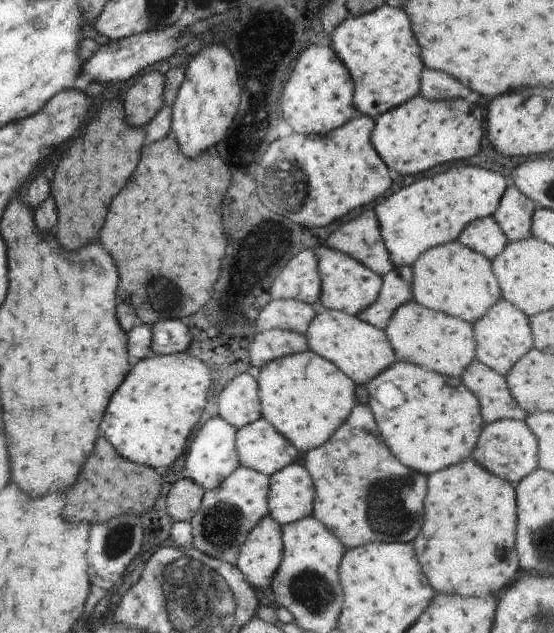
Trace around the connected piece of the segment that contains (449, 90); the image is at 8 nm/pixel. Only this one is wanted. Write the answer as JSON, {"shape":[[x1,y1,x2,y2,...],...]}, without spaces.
{"shape":[[425,67,421,75,419,93,425,98,433,100,449,100,449,98,465,98,469,94,463,84,453,80,451,76]]}

